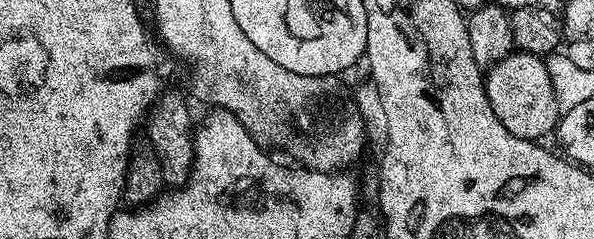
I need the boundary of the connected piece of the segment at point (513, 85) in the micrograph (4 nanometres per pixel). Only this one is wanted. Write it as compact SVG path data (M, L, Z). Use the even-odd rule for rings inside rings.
M525 51L505 56L502 61L487 68L484 88L490 109L494 109L494 117L498 117L498 121L502 121L514 137L540 141L543 135L551 136L555 132L562 112L558 109L554 85L550 85L550 73L546 73L541 56L527 55Z

